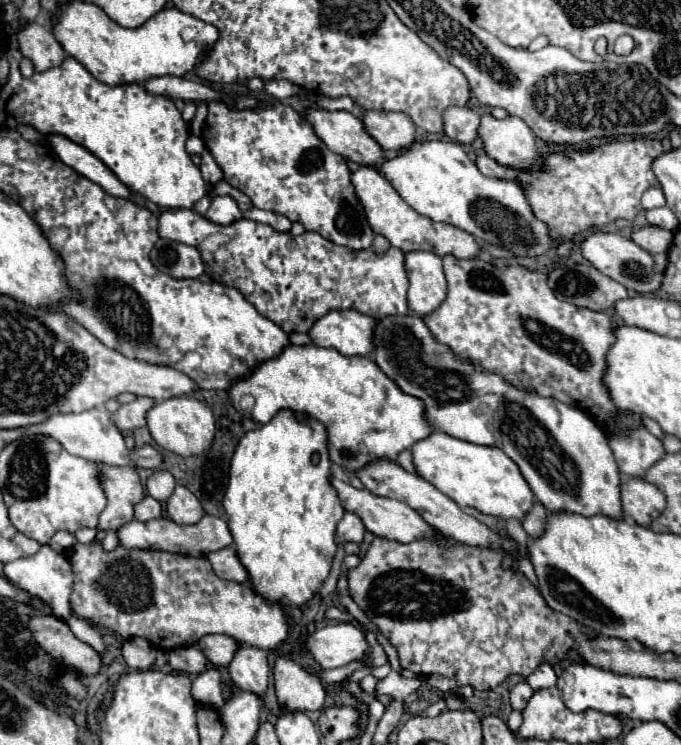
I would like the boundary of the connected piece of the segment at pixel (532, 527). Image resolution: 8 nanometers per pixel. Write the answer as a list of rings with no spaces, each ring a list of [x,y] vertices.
[[[535,502],[533,508],[525,514],[523,518],[523,528],[531,538],[541,536],[543,528],[545,528],[545,518],[547,518],[547,508],[541,502]]]

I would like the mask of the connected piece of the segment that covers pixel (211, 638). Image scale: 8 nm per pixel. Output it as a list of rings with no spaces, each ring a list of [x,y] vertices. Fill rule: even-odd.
[[[207,634],[201,640],[197,640],[195,646],[207,656],[211,666],[225,668],[233,660],[237,642],[229,636],[223,636],[223,634]]]

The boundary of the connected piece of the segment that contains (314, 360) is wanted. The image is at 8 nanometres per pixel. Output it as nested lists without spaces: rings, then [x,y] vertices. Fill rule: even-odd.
[[[289,344],[289,346],[285,346],[285,348],[279,352],[279,356],[261,362],[261,366],[257,366],[255,370],[251,370],[247,376],[235,380],[235,382],[229,386],[227,394],[229,394],[231,402],[233,402],[233,406],[235,406],[241,414],[245,414],[247,418],[251,418],[251,420],[257,422],[257,424],[267,424],[267,422],[271,422],[271,420],[275,418],[275,414],[281,412],[283,408],[287,408],[287,410],[291,410],[291,412],[295,412],[295,414],[301,414],[301,416],[309,416],[309,418],[319,420],[319,422],[325,426],[325,430],[327,430],[327,444],[329,444],[329,456],[331,456],[331,460],[333,460],[335,464],[339,464],[341,468],[345,468],[347,472],[355,472],[355,470],[363,468],[363,464],[367,464],[367,462],[371,462],[371,460],[377,460],[377,458],[391,458],[391,460],[395,460],[401,450],[411,448],[417,440],[423,440],[423,438],[429,436],[431,430],[433,430],[433,428],[427,424],[427,420],[423,418],[423,402],[421,402],[419,398],[413,398],[413,396],[407,396],[405,392],[401,392],[393,380],[389,380],[387,376],[383,376],[383,372],[377,368],[377,364],[375,364],[369,356],[343,356],[343,354],[339,354],[335,348],[319,348],[319,346],[313,346],[313,344],[305,344],[305,346]],[[245,394],[251,394],[251,396],[255,398],[255,406],[253,406],[251,412],[243,412],[243,410],[239,408],[241,396],[245,396]]]

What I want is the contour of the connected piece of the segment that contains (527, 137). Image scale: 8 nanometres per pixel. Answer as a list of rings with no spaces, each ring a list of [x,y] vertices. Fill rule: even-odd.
[[[491,114],[481,116],[479,138],[483,140],[485,154],[503,166],[531,168],[539,158],[535,134],[517,116],[503,120]]]

